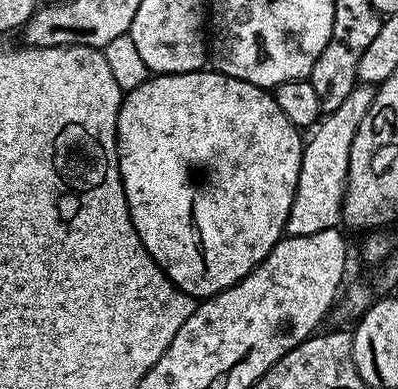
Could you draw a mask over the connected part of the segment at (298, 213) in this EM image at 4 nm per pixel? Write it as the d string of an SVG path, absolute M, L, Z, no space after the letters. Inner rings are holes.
M359 83L355 85L352 95L348 95L348 99L344 99L336 111L325 114L309 134L311 137L302 146L300 179L286 220L285 236L316 235L325 229L335 228L342 221L342 197L346 194L352 139L356 139L356 131L360 123L364 123L369 106L364 85Z

